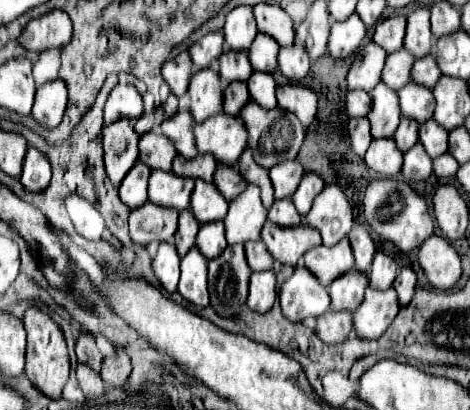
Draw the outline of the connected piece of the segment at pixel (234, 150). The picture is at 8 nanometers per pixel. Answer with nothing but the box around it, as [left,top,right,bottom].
[195,114,247,164]

